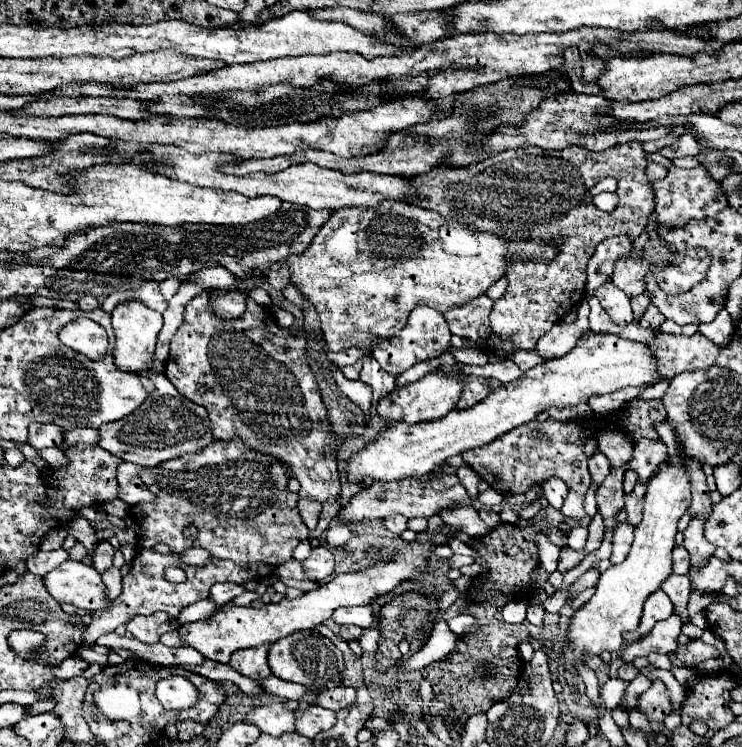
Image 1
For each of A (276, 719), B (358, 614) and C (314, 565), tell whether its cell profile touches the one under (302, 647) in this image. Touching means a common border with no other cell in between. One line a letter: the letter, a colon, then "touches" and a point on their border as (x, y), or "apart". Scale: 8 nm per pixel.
A: apart
B: apart
C: apart

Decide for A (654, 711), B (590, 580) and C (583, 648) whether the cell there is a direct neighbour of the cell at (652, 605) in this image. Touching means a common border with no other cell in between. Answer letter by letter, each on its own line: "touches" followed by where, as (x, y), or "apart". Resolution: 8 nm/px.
A: apart
B: apart
C: touches (640, 617)

